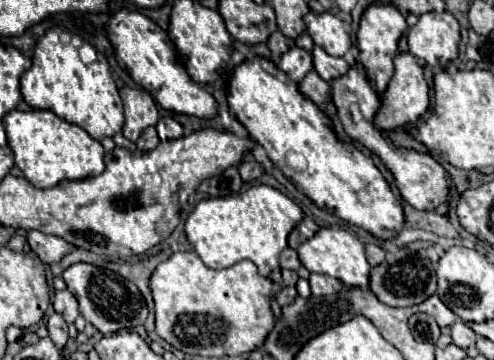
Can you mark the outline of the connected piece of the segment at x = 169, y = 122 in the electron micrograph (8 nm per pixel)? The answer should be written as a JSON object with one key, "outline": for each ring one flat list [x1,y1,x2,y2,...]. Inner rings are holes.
{"outline":[[163,117,157,123,157,133,159,133,161,141,179,139,179,137,183,137,183,127,173,117]]}

